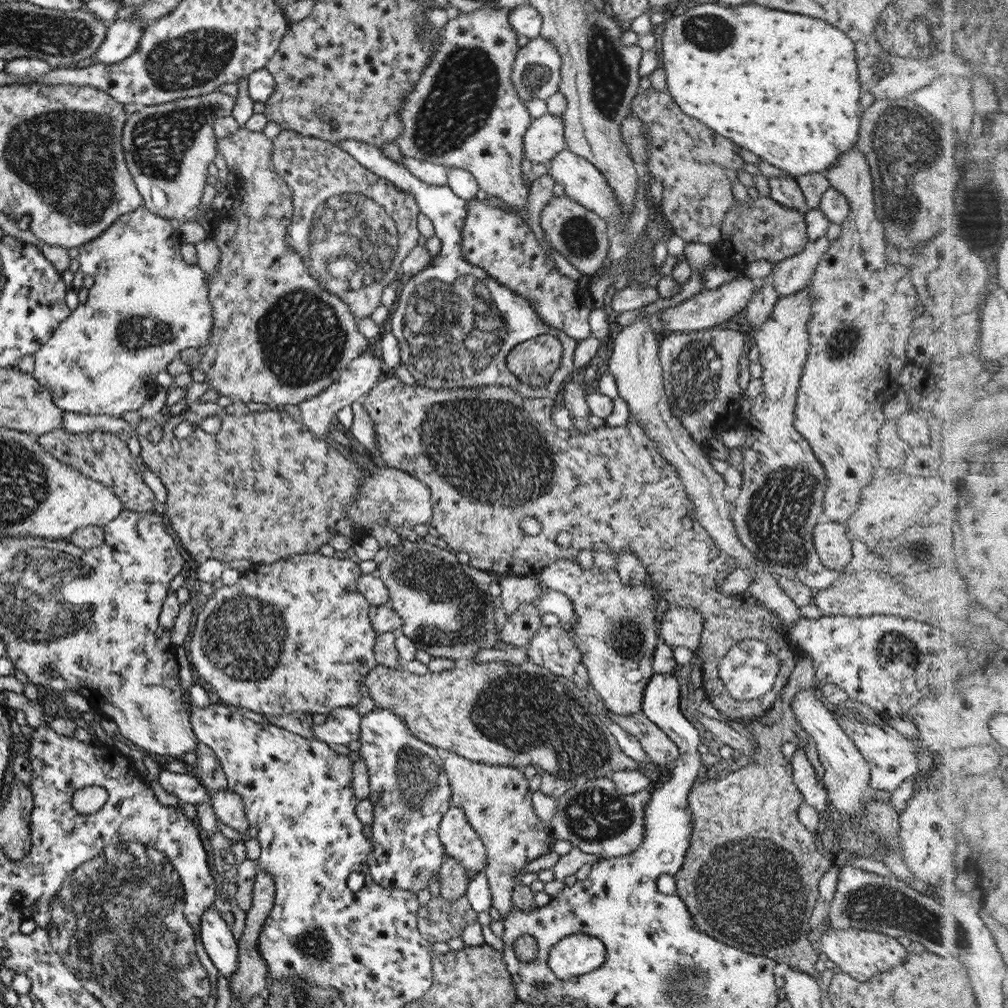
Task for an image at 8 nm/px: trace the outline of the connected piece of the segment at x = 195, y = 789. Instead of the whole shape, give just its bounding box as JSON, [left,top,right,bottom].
[159,771,211,804]

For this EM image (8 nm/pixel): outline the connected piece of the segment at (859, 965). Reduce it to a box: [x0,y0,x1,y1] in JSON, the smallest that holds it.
[818,927,907,982]

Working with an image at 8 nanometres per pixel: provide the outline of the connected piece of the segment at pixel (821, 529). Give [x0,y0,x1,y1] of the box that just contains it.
[812,519,851,572]

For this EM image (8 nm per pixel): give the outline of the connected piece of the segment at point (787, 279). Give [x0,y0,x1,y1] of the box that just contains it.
[770,234,829,297]

